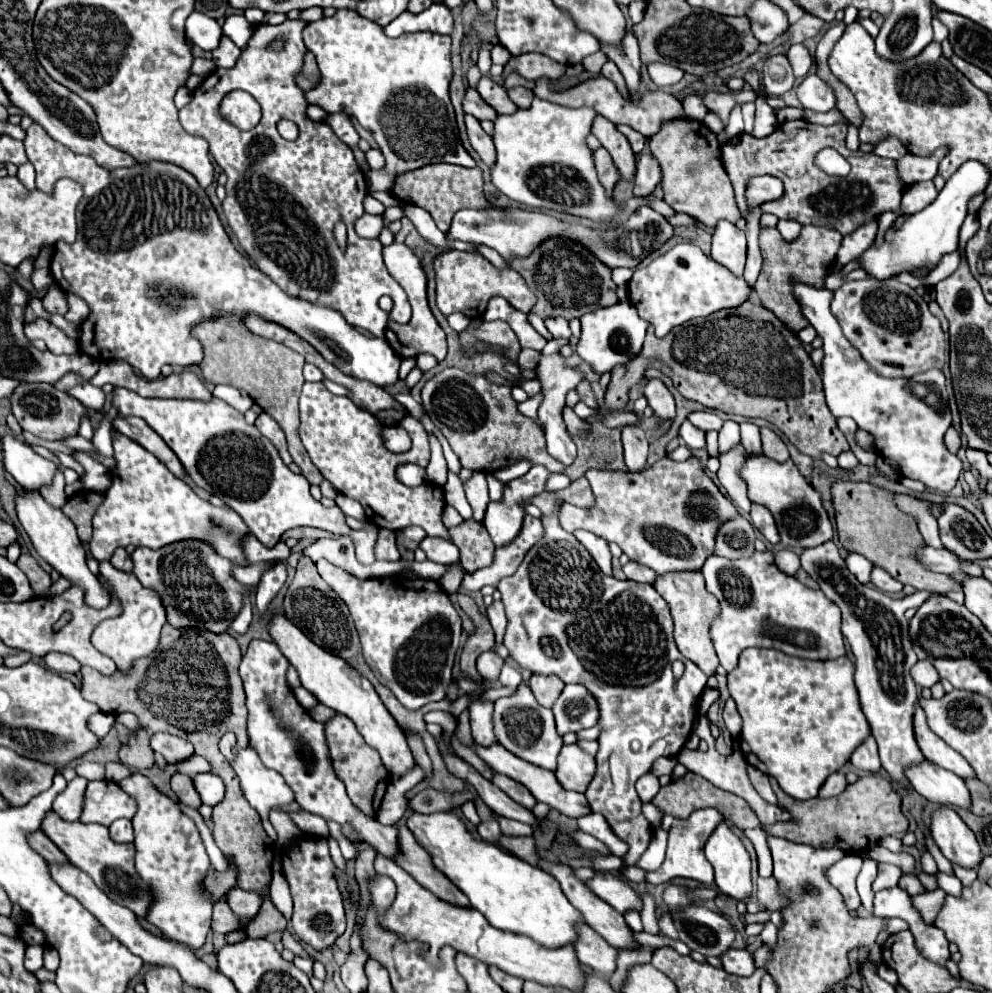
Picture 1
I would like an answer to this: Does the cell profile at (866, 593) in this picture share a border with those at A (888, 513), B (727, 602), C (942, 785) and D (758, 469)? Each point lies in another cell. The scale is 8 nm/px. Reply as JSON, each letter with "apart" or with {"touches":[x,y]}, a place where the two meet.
{"A":{"touches":[927,590]},"B":{"touches":[839,610]},"C":{"touches":[908,767]},"D":{"touches":[815,546]}}

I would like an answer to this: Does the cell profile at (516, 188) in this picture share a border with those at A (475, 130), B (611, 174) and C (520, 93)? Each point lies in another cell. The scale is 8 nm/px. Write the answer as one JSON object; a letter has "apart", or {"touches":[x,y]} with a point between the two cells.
{"A":{"touches":[495,150]},"B":{"touches":[597,176]},"C":{"touches":[529,105]}}

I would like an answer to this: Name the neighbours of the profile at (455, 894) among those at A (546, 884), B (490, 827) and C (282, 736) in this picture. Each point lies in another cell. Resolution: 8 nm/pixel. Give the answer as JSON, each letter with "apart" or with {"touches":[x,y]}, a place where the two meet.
{"A":{"touches":[435,867]},"B":"apart","C":{"touches":[399,843]}}

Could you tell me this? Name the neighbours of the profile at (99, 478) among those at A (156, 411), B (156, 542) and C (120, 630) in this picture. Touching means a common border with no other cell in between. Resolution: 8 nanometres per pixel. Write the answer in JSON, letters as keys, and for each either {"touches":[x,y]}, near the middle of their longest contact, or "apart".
{"A":"apart","B":{"touches":[110,482]},"C":"apart"}

